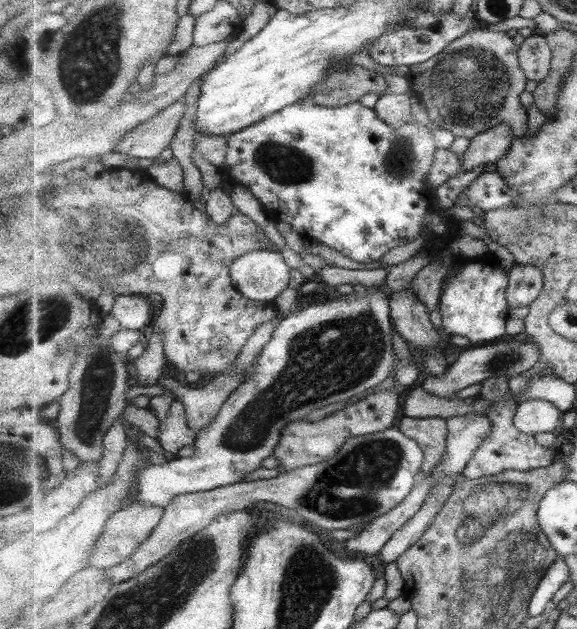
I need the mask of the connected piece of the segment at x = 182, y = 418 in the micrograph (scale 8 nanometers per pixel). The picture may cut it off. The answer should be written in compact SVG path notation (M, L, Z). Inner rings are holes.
M177 401L166 420L160 420L160 441L163 448L177 454L180 449L197 443L198 432L190 426L190 418L186 411L186 404Z

